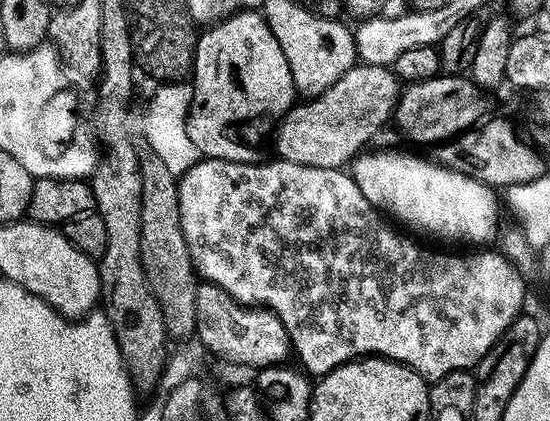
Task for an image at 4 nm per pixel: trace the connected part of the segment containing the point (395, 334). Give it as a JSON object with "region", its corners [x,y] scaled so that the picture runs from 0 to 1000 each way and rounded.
{"region":[[[395,371],[395,375],[365,373],[342,406],[325,416],[324,485],[327,487],[331,551],[335,553],[338,580],[344,584],[344,603],[349,610],[349,625],[355,632],[358,653],[362,653],[369,667],[396,675],[396,684],[418,694],[418,703],[425,703],[425,713],[433,713],[442,727],[469,727],[482,736],[496,736],[505,751],[505,760],[513,760],[513,770],[527,798],[536,848],[545,848],[547,862],[544,860],[544,867],[551,872],[562,891],[587,893],[598,888],[607,874],[615,874],[622,865],[638,860],[642,850],[653,850],[656,846],[715,850],[720,860],[729,860],[735,869],[744,869],[745,876],[765,888],[775,903],[802,898],[827,879],[858,879],[873,862],[876,846],[884,846],[884,836],[891,836],[891,827],[898,827],[898,817],[913,798],[913,789],[920,789],[920,779],[927,779],[931,762],[955,734],[955,653],[947,648],[931,622],[924,620],[916,603],[902,594],[900,599],[895,594],[880,594],[875,603],[805,603],[800,594],[776,594],[775,587],[762,584],[756,575],[747,575],[738,558],[725,556],[720,546],[711,546],[711,542],[698,530],[698,525],[702,525],[700,511],[685,499],[673,475],[665,475],[665,466],[658,466],[658,447],[651,447],[651,437],[644,430],[638,411],[635,411],[631,401],[565,394],[564,387],[540,385],[536,380],[522,382],[524,385],[464,385],[464,380],[453,380],[447,385],[431,385],[427,375],[409,375],[405,371]]]}

